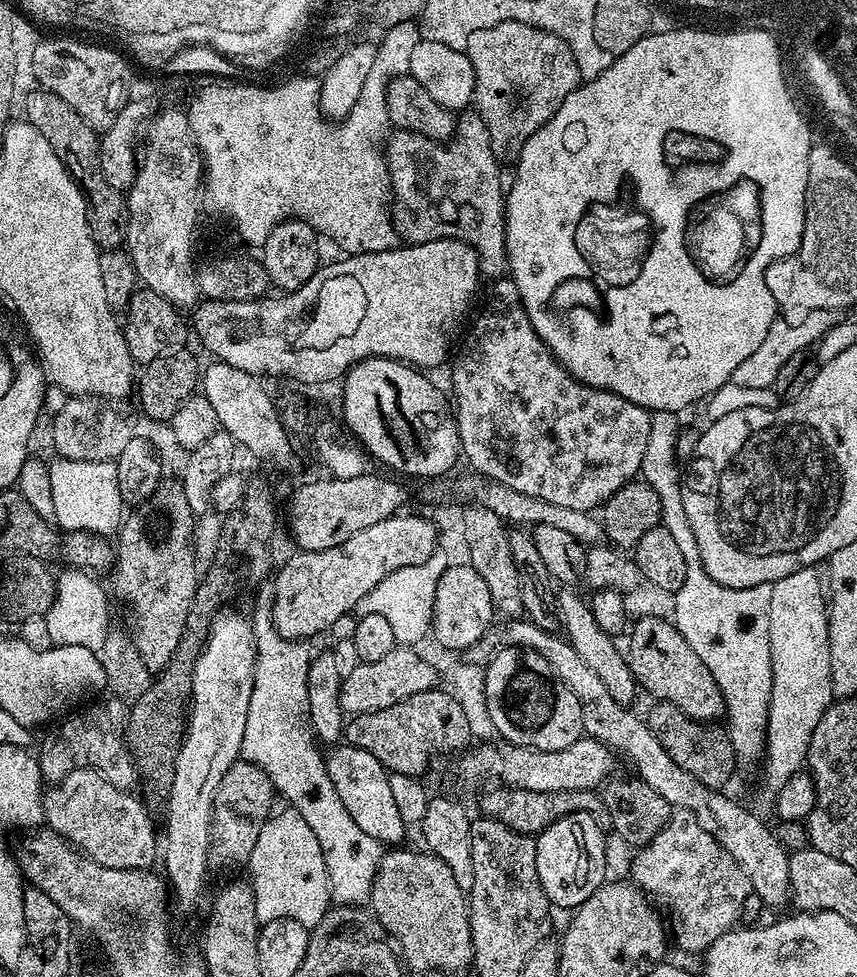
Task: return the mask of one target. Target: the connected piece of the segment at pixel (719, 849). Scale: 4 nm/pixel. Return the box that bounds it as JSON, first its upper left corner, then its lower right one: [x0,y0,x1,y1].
[631,808,753,954]

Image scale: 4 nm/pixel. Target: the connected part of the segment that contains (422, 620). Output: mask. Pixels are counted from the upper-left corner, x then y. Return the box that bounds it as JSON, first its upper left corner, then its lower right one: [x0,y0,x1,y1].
[359,551,449,646]

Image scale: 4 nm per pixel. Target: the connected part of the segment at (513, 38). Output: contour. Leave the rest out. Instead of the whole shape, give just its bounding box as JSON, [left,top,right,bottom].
[466,20,582,158]

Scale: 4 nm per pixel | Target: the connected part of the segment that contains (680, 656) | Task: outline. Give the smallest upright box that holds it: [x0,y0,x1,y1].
[628,617,725,722]

